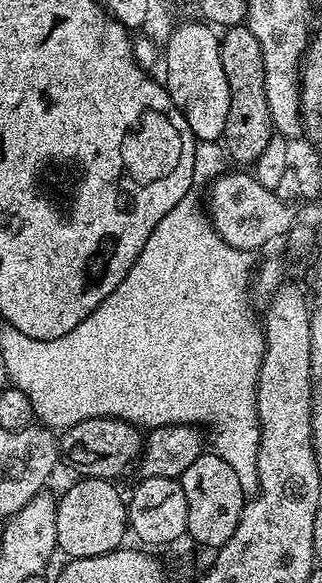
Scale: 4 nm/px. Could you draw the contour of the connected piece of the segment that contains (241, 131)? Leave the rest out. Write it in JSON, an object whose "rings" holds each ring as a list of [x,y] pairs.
{"rings":[[[245,23],[226,28],[220,39],[223,71],[227,71],[227,87],[231,87],[231,111],[227,113],[223,144],[232,160],[234,157],[237,161],[256,163],[275,135],[264,86],[263,51]]]}

